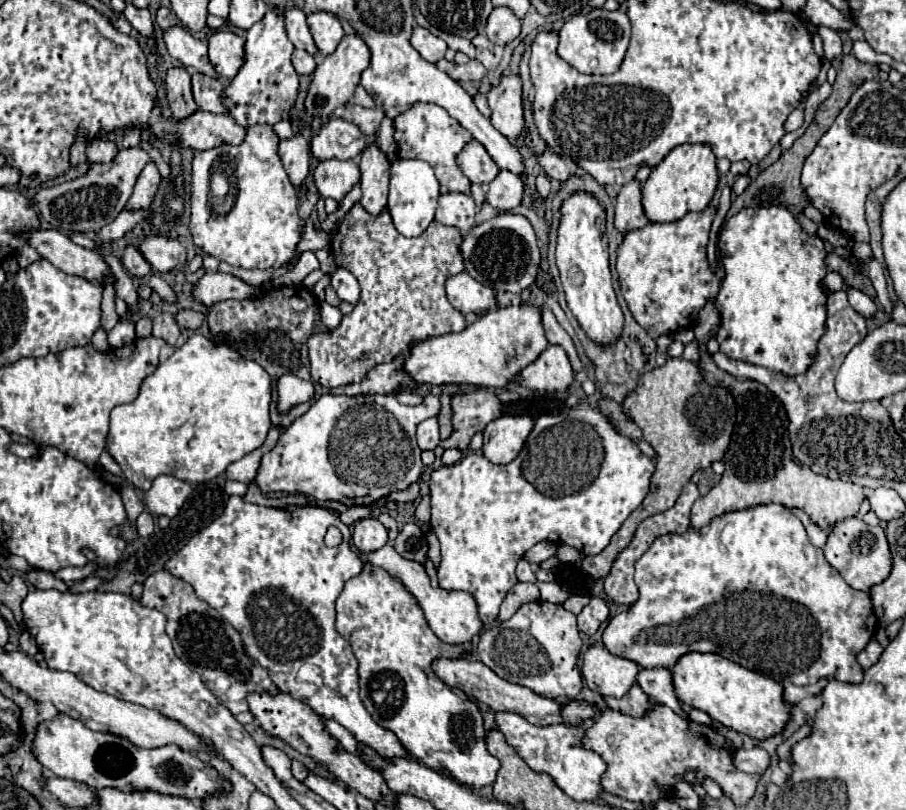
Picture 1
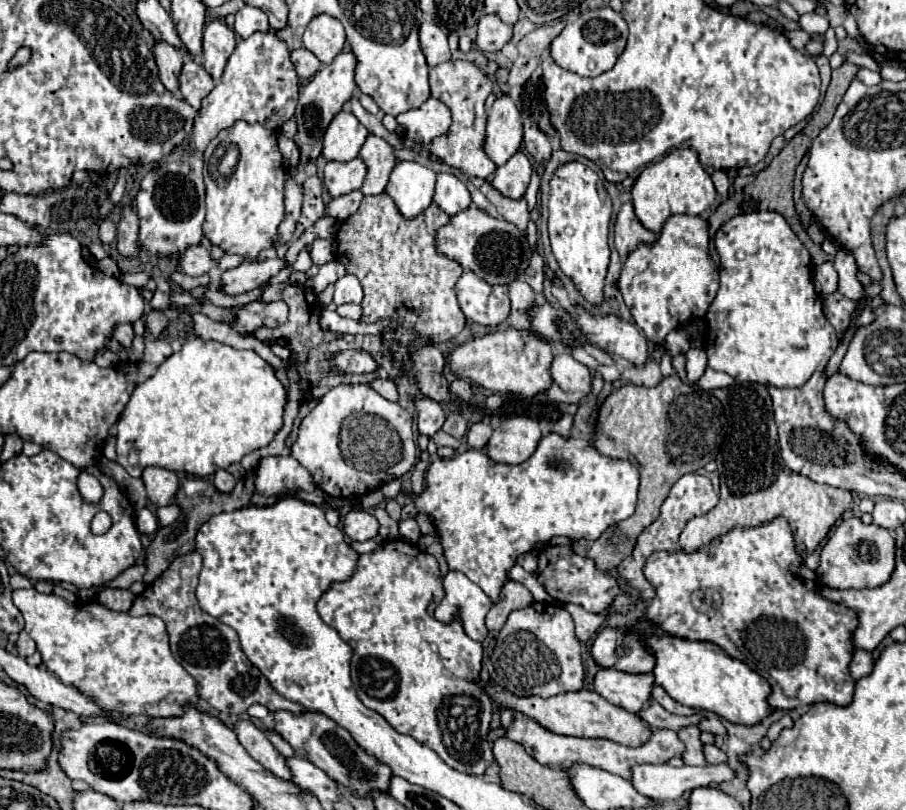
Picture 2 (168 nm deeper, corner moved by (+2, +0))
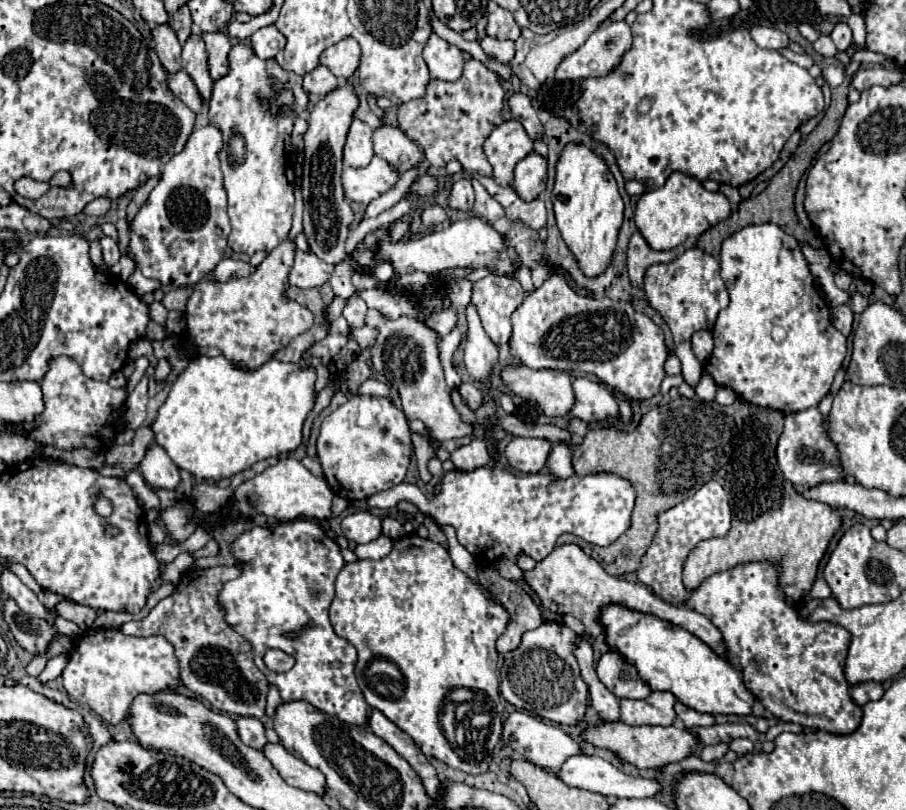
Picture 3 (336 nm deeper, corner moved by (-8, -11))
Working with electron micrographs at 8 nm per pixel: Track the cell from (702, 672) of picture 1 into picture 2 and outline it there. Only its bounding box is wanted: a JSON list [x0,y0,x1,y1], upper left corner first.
[633,621,769,727]

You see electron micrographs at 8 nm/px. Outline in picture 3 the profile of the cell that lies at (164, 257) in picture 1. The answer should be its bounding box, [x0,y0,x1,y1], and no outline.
[213,258,255,280]

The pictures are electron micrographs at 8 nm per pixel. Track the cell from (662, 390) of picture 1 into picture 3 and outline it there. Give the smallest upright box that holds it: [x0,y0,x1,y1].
[573,400,733,576]

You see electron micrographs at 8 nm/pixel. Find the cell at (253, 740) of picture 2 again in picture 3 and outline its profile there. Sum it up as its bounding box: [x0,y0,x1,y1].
[235,716,267,750]

